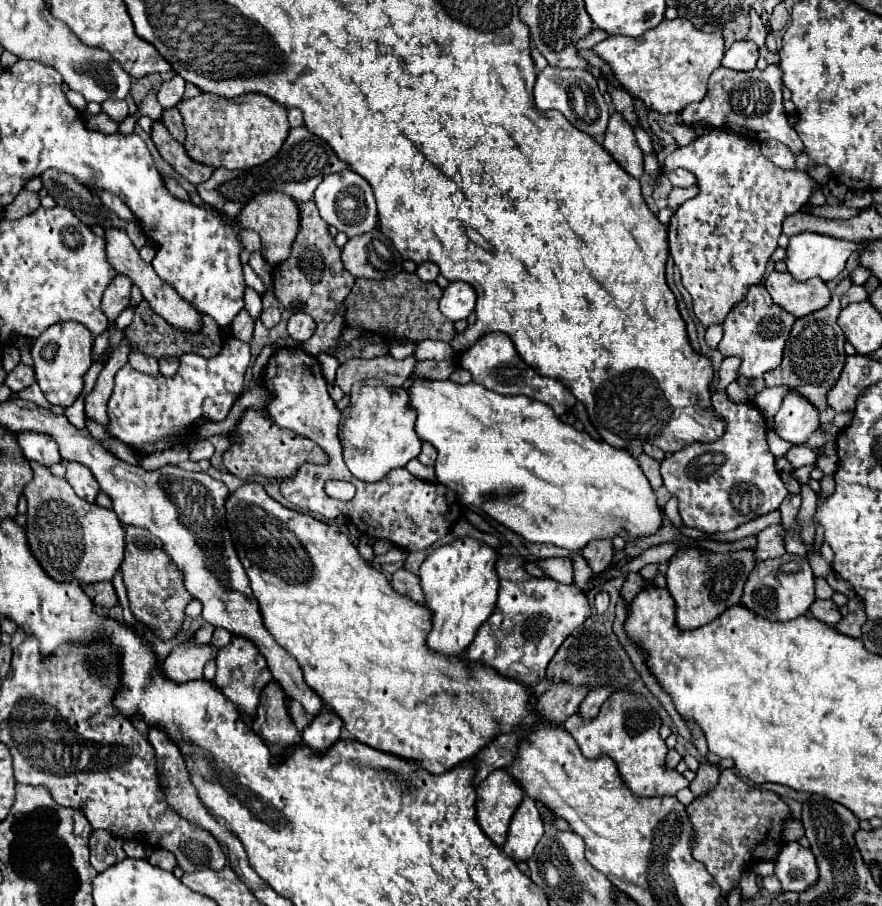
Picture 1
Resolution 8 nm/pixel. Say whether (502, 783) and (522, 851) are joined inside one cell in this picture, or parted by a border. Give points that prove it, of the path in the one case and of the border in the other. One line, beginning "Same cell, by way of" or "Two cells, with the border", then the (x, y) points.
Two cells, with the border (502, 848), (505, 841), (508, 840), (507, 833), (511, 819), (519, 808), (521, 801), (523, 801), (523, 797), (526, 796)

